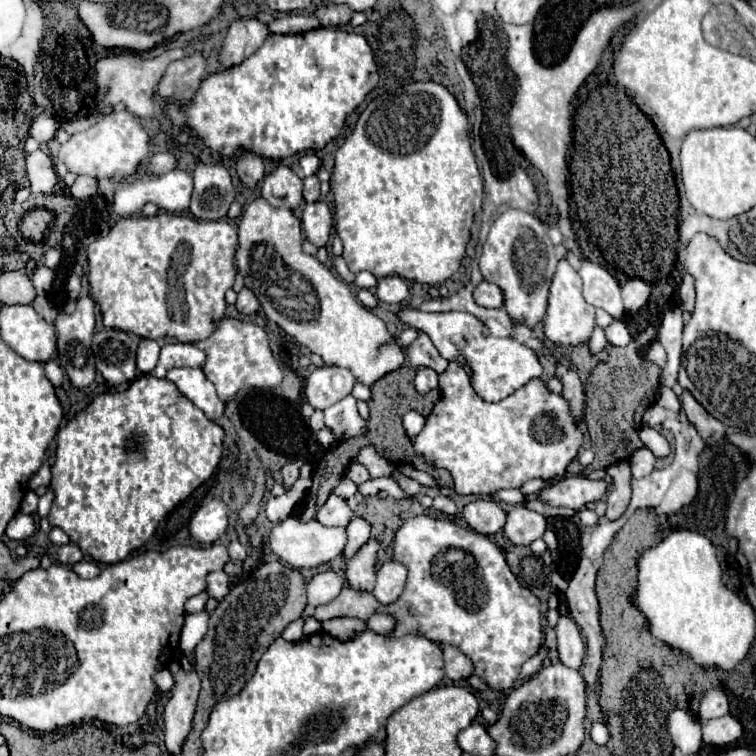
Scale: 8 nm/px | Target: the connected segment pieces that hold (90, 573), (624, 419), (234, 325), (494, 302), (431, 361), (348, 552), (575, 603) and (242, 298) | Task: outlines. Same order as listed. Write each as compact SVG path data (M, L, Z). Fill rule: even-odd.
M81 560L73 565L73 571L83 579L91 579L100 573L100 567L94 561Z
M611 346L607 352L607 358L603 358L591 370L585 382L585 416L583 416L583 420L587 422L593 448L595 448L595 460L591 468L611 466L619 460L627 460L641 446L645 446L639 438L641 418L645 410L651 404L655 404L659 378L661 378L661 368L649 362L633 346L627 346L627 348Z
M223 318L217 330L207 340L197 342L197 346L207 352L207 362L201 370L215 384L217 394L223 402L229 402L241 388L271 388L277 386L283 378L277 362L269 352L265 330L253 322Z
M485 280L475 288L473 298L479 306L485 306L485 308L501 308L503 306L503 294L501 294L499 286L489 284Z
M419 332L419 336L407 346L407 356L415 368L427 366L433 368L437 374L443 374L447 370L447 360L439 354L439 350L433 346L427 334Z
M353 518L347 526L347 546L341 554L341 558L345 562L351 560L351 556L355 556L355 552L359 552L359 548L369 540L369 532L371 532L371 526L363 520L363 518Z
M581 556L581 562L569 580L569 588L565 592L571 618L579 624L587 638L587 660L583 668L583 678L589 686L595 686L599 666L601 666L601 648L603 648L603 632L599 626L599 606L595 596L595 574L597 568L593 560Z
M243 288L241 292L239 292L239 296L237 296L237 310L239 310L239 314L243 314L243 316L253 316L253 314L257 314L257 310L259 310L259 300L255 298L255 294L251 292L251 290L247 290L247 288Z

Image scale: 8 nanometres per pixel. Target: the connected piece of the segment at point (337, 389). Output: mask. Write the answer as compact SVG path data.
M321 366L305 380L305 398L315 410L325 410L351 394L355 382L357 380L349 368Z

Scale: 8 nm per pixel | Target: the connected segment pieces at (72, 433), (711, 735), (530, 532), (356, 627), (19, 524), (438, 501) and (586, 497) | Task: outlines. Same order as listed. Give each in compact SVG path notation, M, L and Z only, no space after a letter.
M139 374L125 392L99 394L83 412L59 430L57 460L51 466L51 488L55 500L49 524L67 532L71 542L99 564L125 560L153 536L157 524L177 504L211 478L221 460L223 436L223 428L207 420L205 414L183 398L175 384L165 378Z
M721 716L721 718L713 718L707 720L703 724L703 742L705 744L731 744L735 742L743 733L743 727L737 722L733 716Z
M515 506L507 512L507 522L505 522L503 534L513 544L529 546L533 540L543 536L545 528L547 528L547 522L539 512L529 510L527 506Z
M333 618L323 622L323 632L327 632L329 636L333 636L335 640L355 640L355 636L359 632L365 632L367 624L359 618Z
M17 512L17 514L9 520L9 524L7 524L7 528L5 528L5 534L7 534L11 540L25 540L25 538L29 538L33 532L35 532L35 522L33 522L33 518L31 518L29 514L23 514L23 512Z
M437 496L435 500L433 500L433 508L435 510L439 510L439 512L443 512L443 514L457 514L457 508L455 508L455 504L453 504L453 500L451 498L447 498L447 496Z
M569 476L557 484L547 486L539 492L539 498L553 504L579 510L583 504L599 502L607 496L609 482L607 480L589 480L585 476Z

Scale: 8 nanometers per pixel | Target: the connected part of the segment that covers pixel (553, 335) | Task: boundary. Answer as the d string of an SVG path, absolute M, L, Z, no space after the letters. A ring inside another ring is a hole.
M559 260L549 288L549 310L543 324L543 328L547 330L545 338L555 346L583 346L589 342L595 326L595 308L587 304L581 294L579 274L569 266L567 260Z

